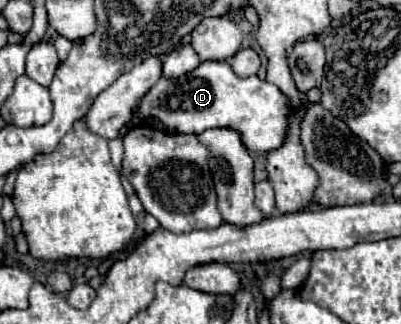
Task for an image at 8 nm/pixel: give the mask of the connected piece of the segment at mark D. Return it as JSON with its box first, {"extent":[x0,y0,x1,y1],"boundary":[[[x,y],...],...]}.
{"extent":[128,60,288,152],"boundary":[[[204,60],[192,72],[178,78],[160,78],[132,108],[128,128],[142,124],[148,118],[158,118],[172,132],[202,134],[210,128],[232,128],[240,134],[248,150],[270,152],[284,142],[288,128],[288,102],[286,96],[270,82],[258,76],[240,78],[232,72],[228,62]]]}

